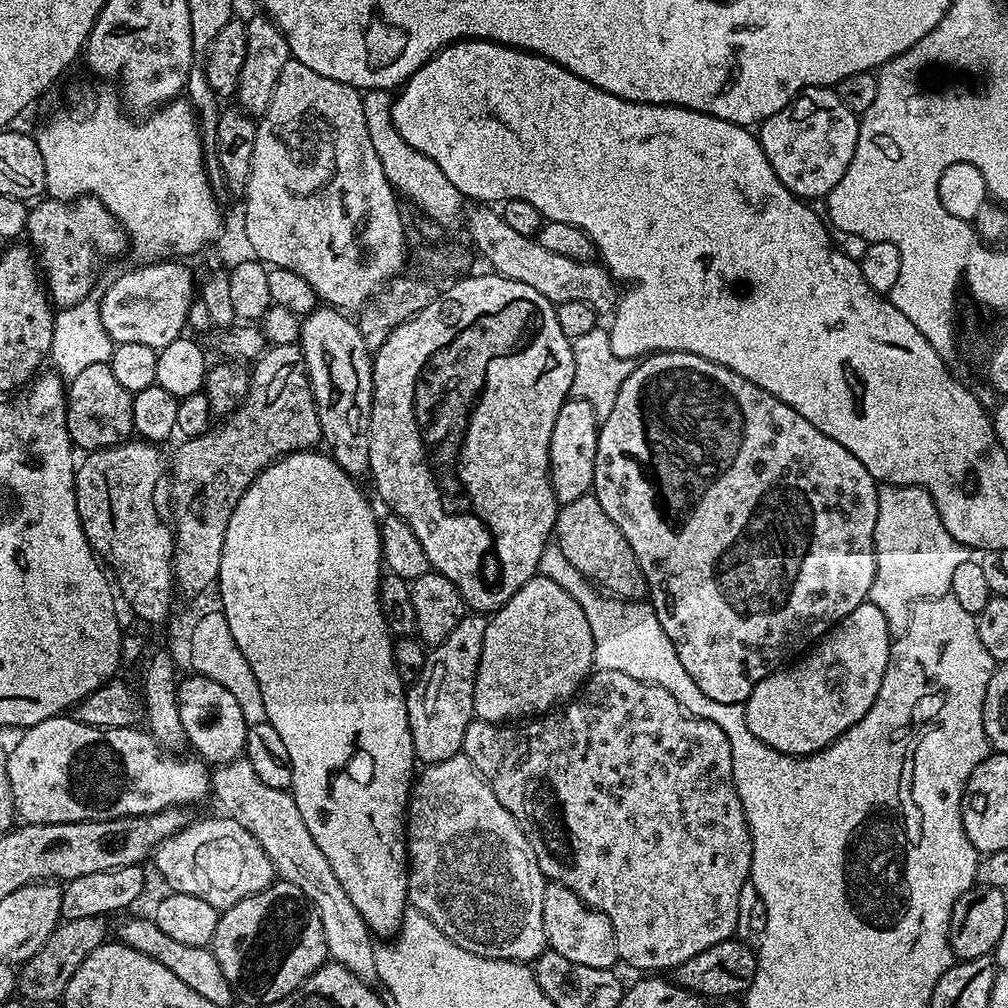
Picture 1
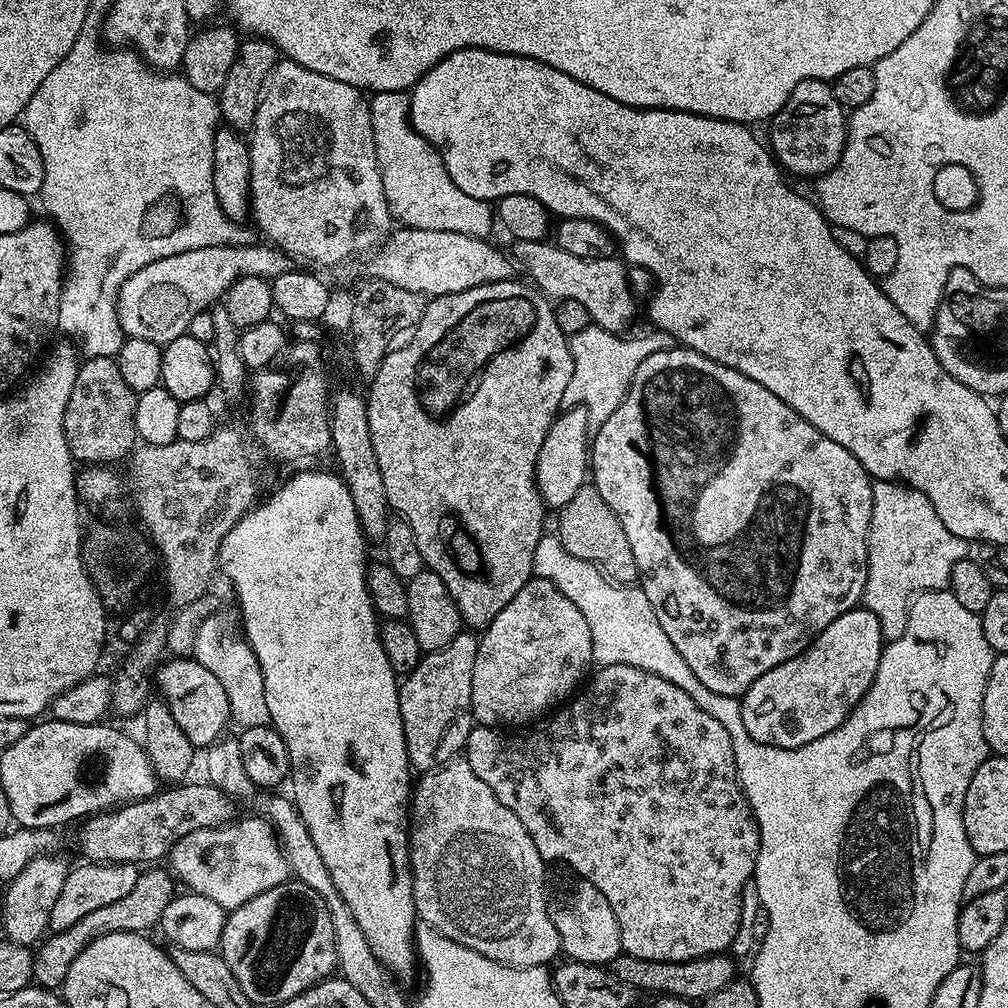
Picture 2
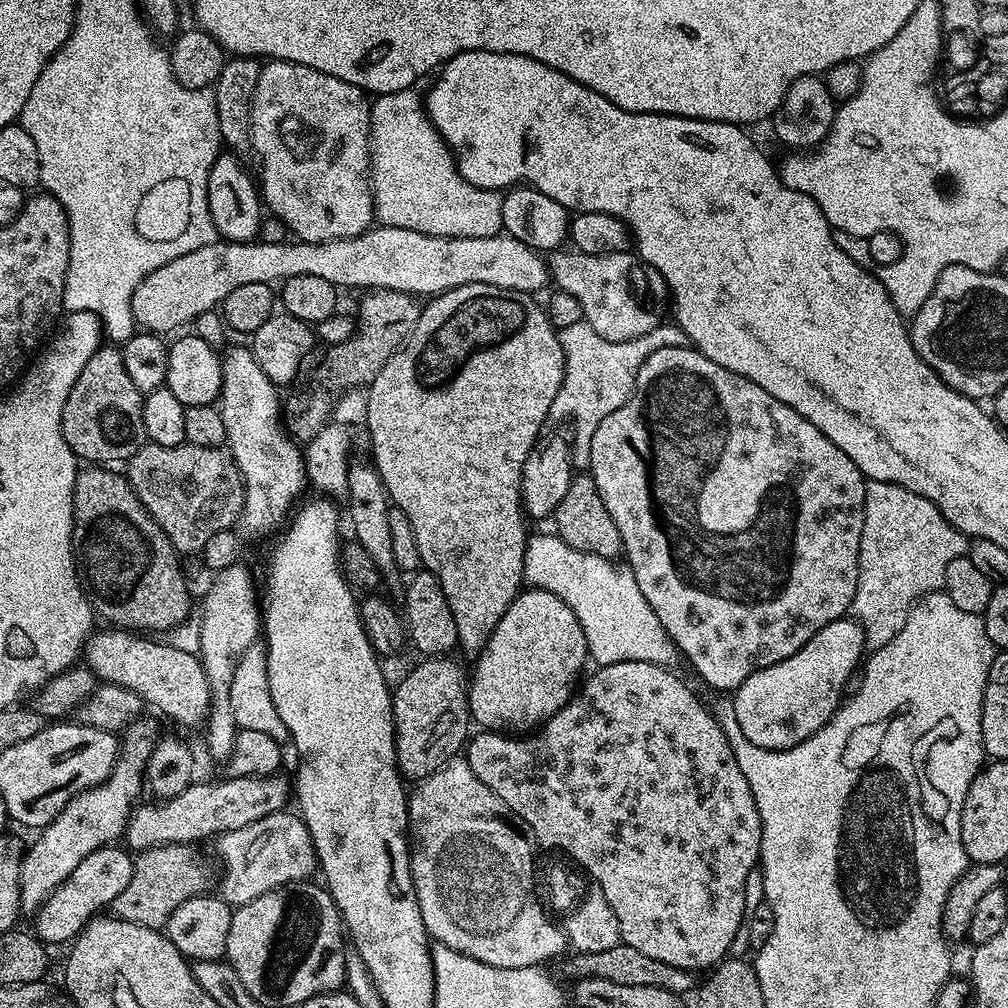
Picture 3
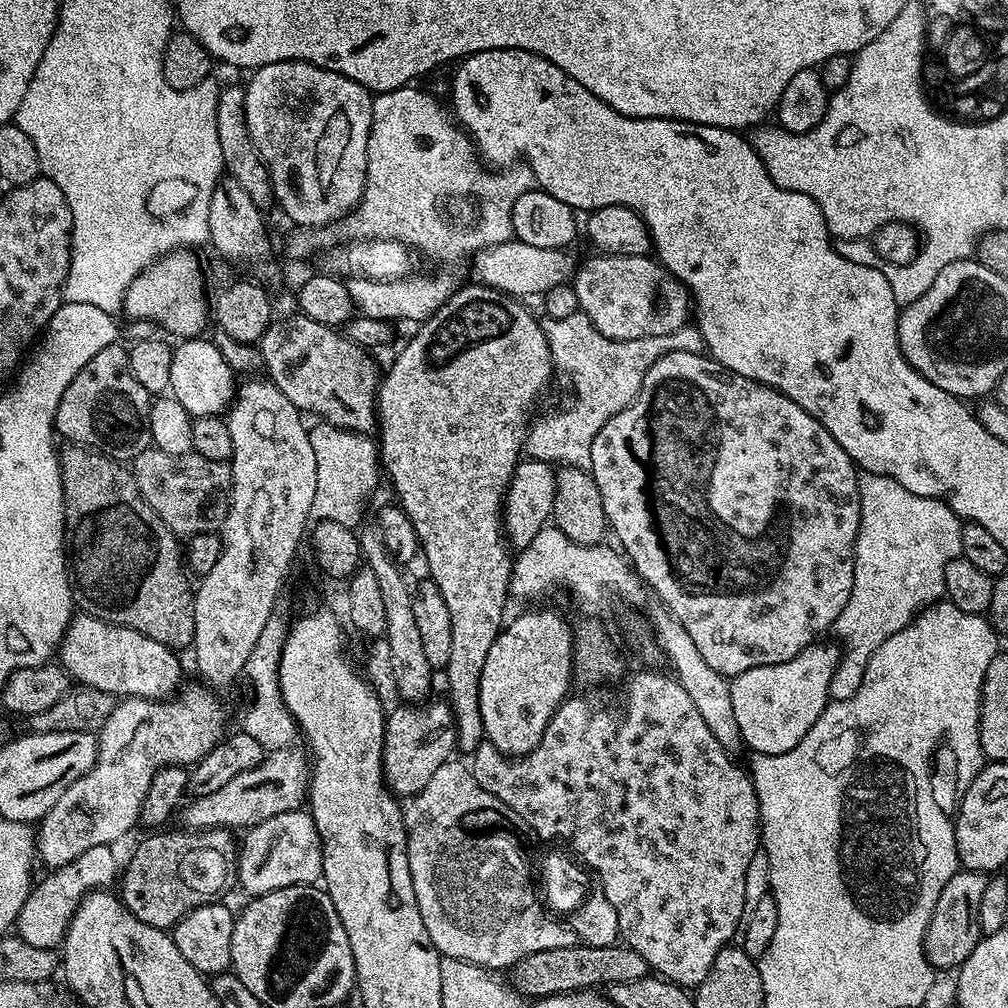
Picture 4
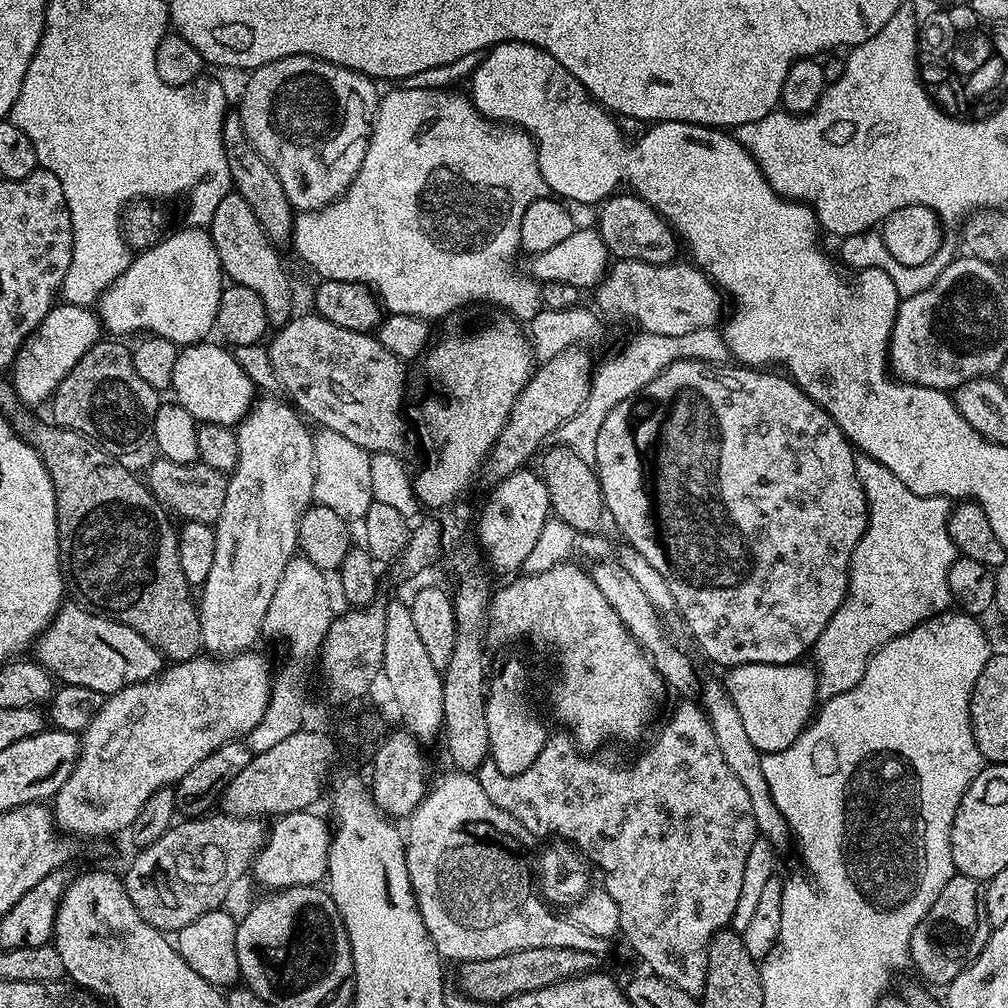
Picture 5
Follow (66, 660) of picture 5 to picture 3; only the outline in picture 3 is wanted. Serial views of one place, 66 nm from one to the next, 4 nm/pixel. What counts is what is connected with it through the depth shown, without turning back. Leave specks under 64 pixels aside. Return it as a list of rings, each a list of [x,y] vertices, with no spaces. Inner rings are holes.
[[[128,630],[93,631],[82,653],[87,667],[96,674],[97,681],[117,684],[134,690],[149,709],[165,712],[176,724],[200,724],[208,719],[211,706],[210,686],[206,670],[195,651],[159,644],[159,639],[145,638]]]

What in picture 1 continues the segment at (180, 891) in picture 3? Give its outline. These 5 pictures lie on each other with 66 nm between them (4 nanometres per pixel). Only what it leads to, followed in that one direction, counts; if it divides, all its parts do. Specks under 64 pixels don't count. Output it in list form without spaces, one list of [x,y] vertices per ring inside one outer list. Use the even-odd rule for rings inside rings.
[[[95,916],[94,918],[64,920],[57,924],[56,929],[50,934],[50,938],[46,938],[46,942],[42,942],[42,950],[38,950],[38,954],[34,954],[24,961],[19,969],[19,995],[24,995],[32,1004],[52,1004],[55,1000],[57,1003],[63,997],[66,986],[70,986],[70,978],[74,978],[74,974],[78,974],[78,966],[82,966],[82,962],[86,962],[86,958],[90,954],[94,954],[94,950],[98,950],[98,946],[109,939],[108,922],[105,917]]]

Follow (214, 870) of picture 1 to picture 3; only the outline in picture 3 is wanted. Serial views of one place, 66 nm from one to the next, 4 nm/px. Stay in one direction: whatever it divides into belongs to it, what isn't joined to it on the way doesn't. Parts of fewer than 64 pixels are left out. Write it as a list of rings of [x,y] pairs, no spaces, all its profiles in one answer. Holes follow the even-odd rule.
[[[281,810],[242,830],[230,830],[215,837],[216,852],[220,855],[220,864],[224,867],[224,877],[220,880],[219,895],[226,903],[239,906],[254,902],[262,894],[275,888],[284,888],[287,884],[304,882],[312,871],[317,871],[318,861],[310,834],[299,815]]]

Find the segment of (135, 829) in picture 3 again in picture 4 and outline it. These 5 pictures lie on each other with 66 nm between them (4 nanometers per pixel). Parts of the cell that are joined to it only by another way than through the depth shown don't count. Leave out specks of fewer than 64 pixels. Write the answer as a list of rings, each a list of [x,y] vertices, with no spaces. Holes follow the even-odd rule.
[[[298,747],[269,752],[261,764],[238,774],[238,778],[230,778],[230,782],[226,782],[226,786],[218,786],[214,794],[189,799],[182,808],[183,827],[188,830],[247,830],[255,824],[266,822],[266,818],[274,818],[274,814],[297,811],[305,803],[310,775],[309,753],[303,747]]]

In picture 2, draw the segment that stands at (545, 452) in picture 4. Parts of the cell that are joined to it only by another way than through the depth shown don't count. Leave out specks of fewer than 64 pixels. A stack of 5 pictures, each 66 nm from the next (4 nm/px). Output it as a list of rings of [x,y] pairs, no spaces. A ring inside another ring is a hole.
[[[590,326],[586,330],[578,330],[568,342],[570,354],[574,362],[574,374],[570,374],[570,386],[566,386],[564,408],[584,408],[588,415],[588,431],[595,434],[602,422],[618,410],[618,406],[626,398],[632,385],[634,374],[638,374],[638,366],[650,358],[650,354],[673,347],[670,334],[659,330],[648,330],[645,336],[632,336],[623,340],[623,335],[607,332],[601,328]]]

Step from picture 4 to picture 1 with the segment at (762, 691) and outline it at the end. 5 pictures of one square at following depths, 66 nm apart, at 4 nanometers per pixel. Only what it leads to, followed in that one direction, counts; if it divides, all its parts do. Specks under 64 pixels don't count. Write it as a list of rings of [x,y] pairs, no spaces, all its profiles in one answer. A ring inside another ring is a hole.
[[[865,602],[858,605],[854,610],[850,610],[850,614],[846,614],[846,618],[842,618],[837,622],[825,636],[821,636],[799,659],[785,667],[777,668],[769,676],[762,677],[754,686],[750,698],[743,703],[744,723],[750,730],[750,734],[754,734],[754,738],[766,742],[766,746],[770,746],[779,752],[785,752],[788,756],[813,756],[815,752],[821,752],[823,748],[833,744],[842,734],[846,734],[846,730],[850,730],[850,726],[857,724],[868,713],[870,706],[874,706],[874,698],[878,698],[878,686],[882,686],[882,674],[886,674],[893,639],[894,637],[888,633],[886,617],[882,615],[882,610],[878,610],[878,606]]]

